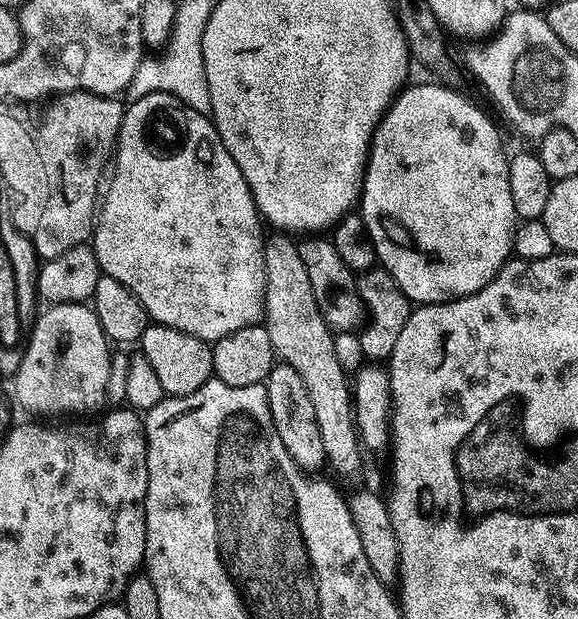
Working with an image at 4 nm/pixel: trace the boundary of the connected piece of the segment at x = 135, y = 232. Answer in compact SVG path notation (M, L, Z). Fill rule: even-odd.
M162 92L147 94L132 101L125 108L125 116L121 120L121 133L117 136L115 145L115 160L116 156L117 165L113 168L113 181L110 182L109 189L107 189L108 184L104 189L91 237L91 247L102 273L115 278L115 282L123 282L123 286L127 286L127 290L131 290L131 294L135 294L135 298L143 302L152 323L183 330L183 334L191 334L206 342L216 342L227 334L235 334L235 330L243 330L243 326L262 323L265 314L263 254L267 236L266 233L261 233L263 221L253 201L251 190L247 186L247 178L243 178L243 170L239 170L235 158L227 154L227 146L223 146L212 119L191 110L191 106L184 104L178 96Z

